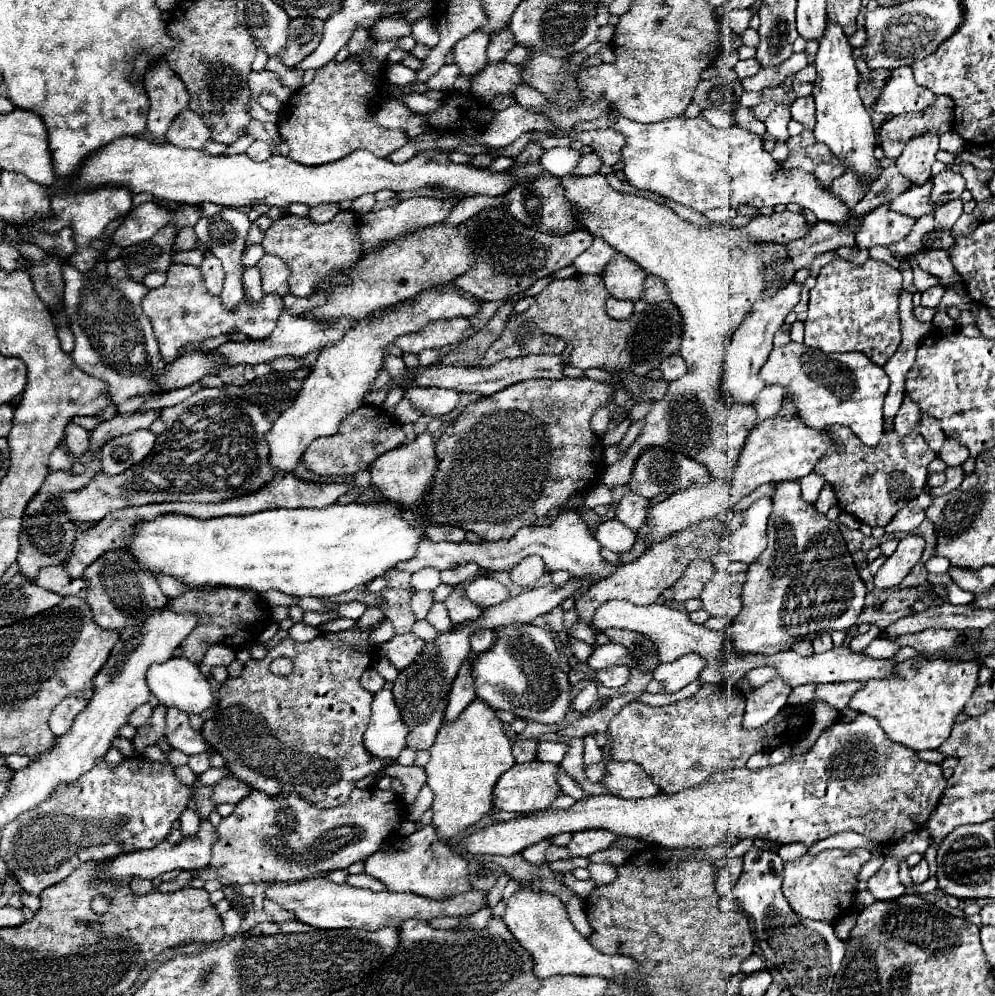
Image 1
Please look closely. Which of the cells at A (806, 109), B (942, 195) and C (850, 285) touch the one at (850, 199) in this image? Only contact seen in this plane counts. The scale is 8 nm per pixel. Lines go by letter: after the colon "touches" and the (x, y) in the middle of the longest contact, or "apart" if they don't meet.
A: apart
B: apart
C: apart

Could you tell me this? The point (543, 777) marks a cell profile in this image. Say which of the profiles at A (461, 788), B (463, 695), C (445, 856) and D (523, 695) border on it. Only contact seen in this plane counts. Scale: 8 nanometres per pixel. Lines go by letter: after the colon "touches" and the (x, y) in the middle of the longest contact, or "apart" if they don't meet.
A: touches (496, 784)
B: apart
C: apart
D: apart

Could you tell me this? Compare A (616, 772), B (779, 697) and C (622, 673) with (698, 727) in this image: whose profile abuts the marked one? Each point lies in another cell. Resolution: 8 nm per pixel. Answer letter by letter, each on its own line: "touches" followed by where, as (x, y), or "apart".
A: touches (642, 767)
B: touches (764, 724)
C: apart

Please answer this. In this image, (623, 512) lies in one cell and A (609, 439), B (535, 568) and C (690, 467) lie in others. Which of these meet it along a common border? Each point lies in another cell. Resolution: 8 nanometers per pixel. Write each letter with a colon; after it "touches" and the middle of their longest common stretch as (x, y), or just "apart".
A: apart
B: apart
C: touches (639, 494)

